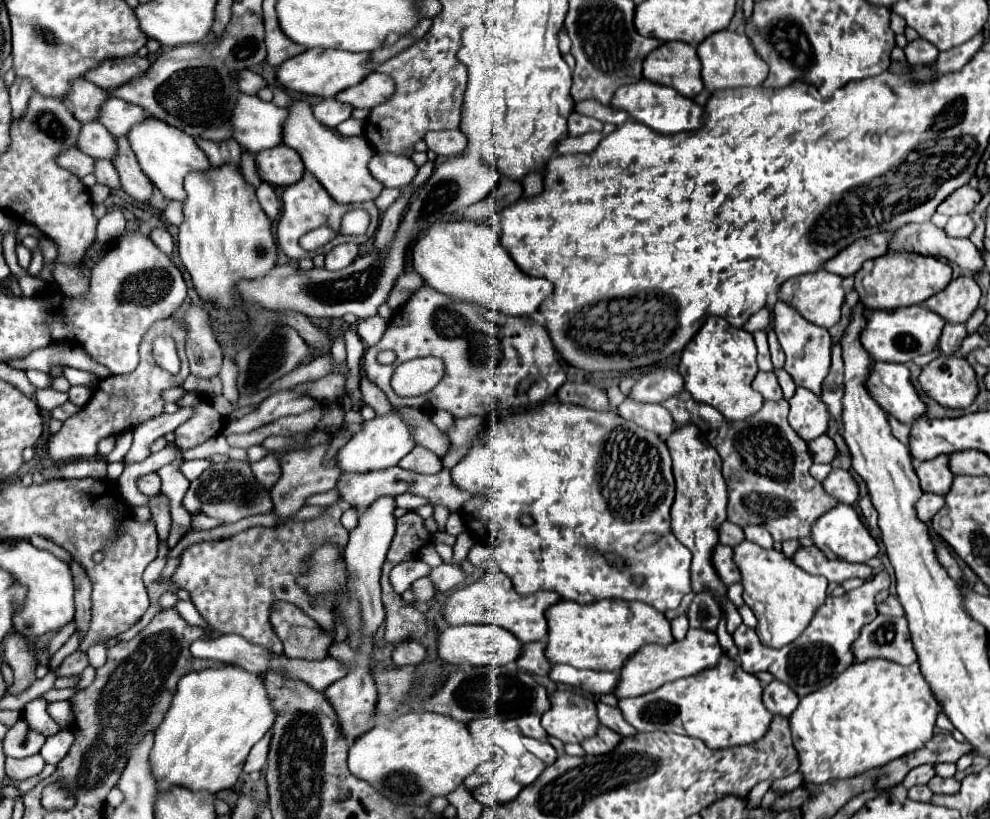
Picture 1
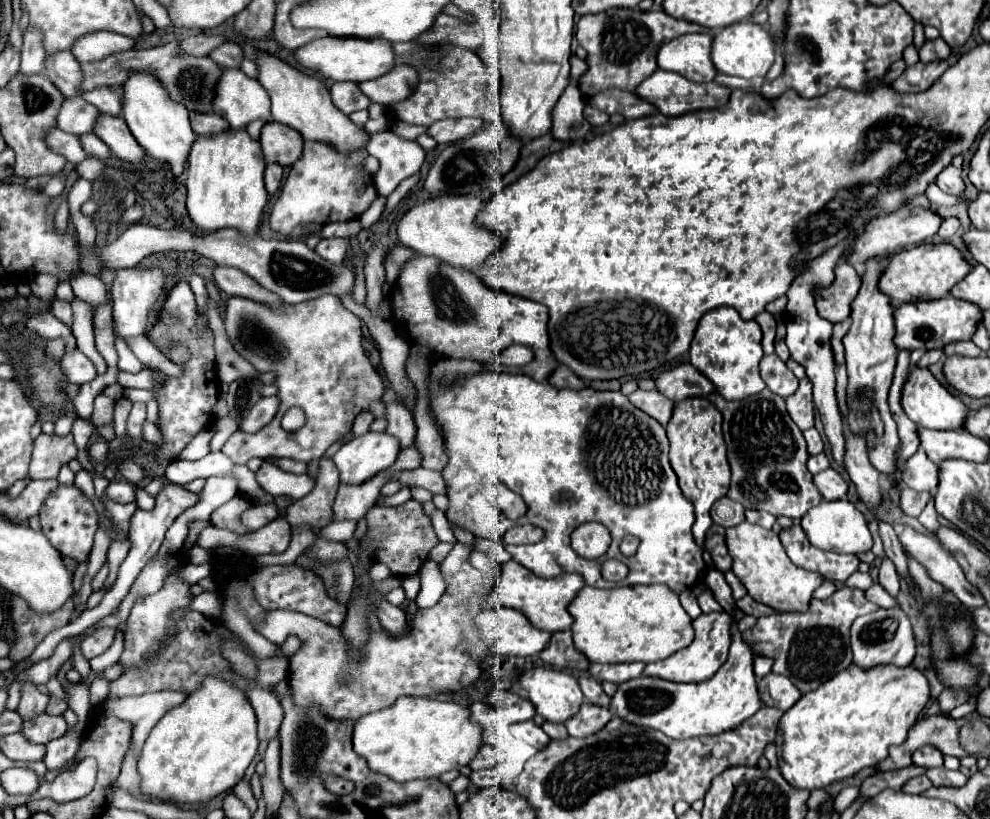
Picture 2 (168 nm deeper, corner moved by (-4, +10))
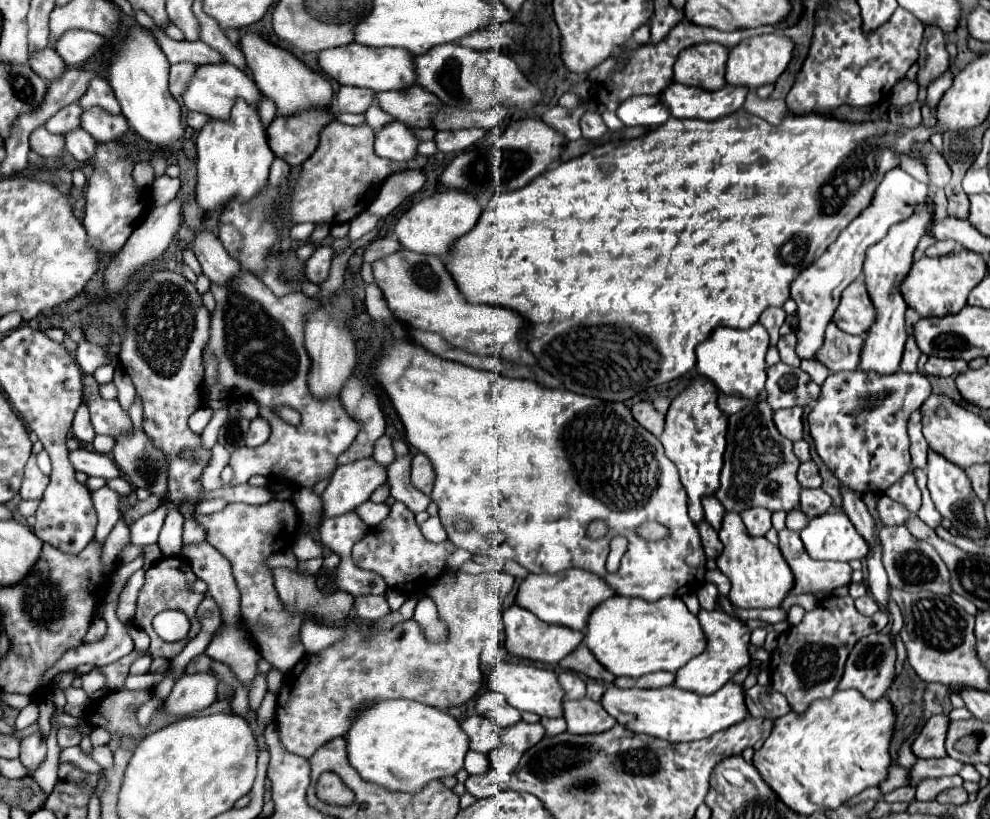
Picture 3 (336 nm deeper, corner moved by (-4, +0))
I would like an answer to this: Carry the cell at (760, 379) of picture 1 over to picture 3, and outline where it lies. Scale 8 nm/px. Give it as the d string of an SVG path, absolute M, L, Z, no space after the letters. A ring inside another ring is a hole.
M783 362L767 370L765 388L769 392L767 402L773 410L807 406L819 398L819 386L811 380L811 376L801 368L787 366Z

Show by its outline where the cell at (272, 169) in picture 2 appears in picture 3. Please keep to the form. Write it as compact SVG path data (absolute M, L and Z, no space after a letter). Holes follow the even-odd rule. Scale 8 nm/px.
M275 158L273 164L271 164L271 170L269 170L269 180L271 180L271 186L279 186L289 174L289 164L281 158Z

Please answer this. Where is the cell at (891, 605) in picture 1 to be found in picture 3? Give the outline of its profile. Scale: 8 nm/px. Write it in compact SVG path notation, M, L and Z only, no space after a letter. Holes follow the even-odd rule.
M867 594L867 596L863 596L863 598L857 598L857 600L855 600L855 608L857 608L861 614L865 614L865 616L873 616L873 614L879 610L879 606L875 604L875 600L871 600L871 594Z

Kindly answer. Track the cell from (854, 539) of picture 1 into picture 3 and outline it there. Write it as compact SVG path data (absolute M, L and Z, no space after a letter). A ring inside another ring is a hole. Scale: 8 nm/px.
M841 510L811 518L801 530L801 540L815 560L850 562L863 560L867 554L867 542L851 528Z

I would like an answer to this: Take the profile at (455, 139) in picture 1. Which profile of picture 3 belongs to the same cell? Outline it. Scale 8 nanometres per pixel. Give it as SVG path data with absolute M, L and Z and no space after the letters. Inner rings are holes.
M469 128L469 130L441 130L435 134L437 148L441 152L463 152L469 146L473 146L477 140L485 136L485 130Z

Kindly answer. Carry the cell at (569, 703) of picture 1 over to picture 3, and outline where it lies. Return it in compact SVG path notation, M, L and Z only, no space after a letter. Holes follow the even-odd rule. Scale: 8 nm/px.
M499 662L491 670L487 682L489 682L489 688L503 694L507 698L507 702L521 712L535 712L539 716L549 716L549 718L557 718L557 716L563 714L563 704L561 704L563 688L559 688L559 682L555 682L553 670L537 668L533 664Z

